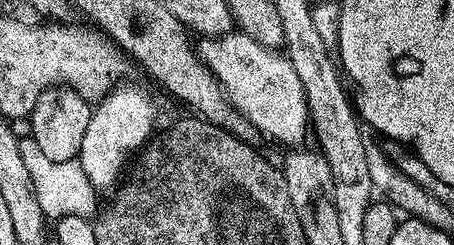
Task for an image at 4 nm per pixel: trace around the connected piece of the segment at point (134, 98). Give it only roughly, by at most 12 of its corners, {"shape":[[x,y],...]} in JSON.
{"shape":[[119,85],[93,107],[77,159],[98,192],[150,141],[154,106]]}

